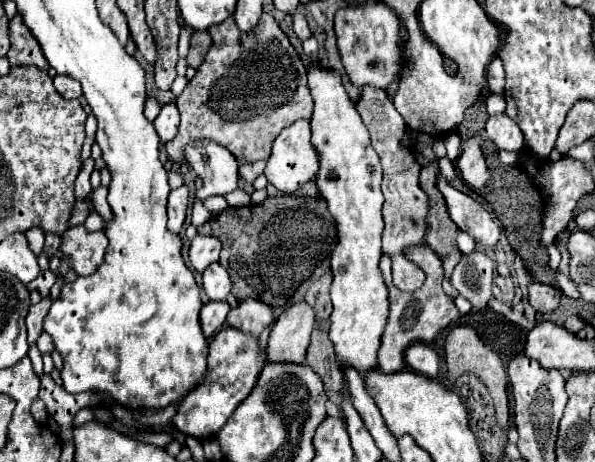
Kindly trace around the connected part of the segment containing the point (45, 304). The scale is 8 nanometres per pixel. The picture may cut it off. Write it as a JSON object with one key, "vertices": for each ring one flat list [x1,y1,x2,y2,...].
{"vertices":[[47,295,47,297,43,297,37,305,31,305,29,315,27,315,27,319,25,319,29,347,35,345,37,337,41,335,41,331,43,331,43,317,47,315,51,303,53,303,53,301,51,301,51,295]]}

